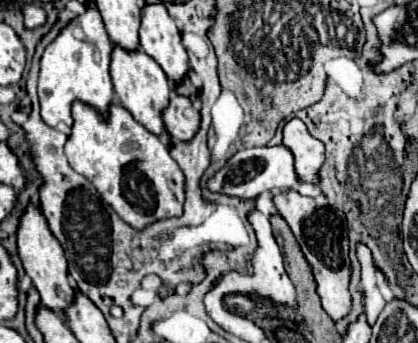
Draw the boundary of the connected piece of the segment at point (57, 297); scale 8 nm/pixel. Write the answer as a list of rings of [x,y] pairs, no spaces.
[[[28,202],[24,214],[20,216],[18,230],[16,230],[16,240],[18,240],[18,256],[22,260],[24,272],[32,278],[32,284],[40,292],[42,304],[46,304],[50,310],[54,310],[58,316],[62,316],[62,310],[74,298],[72,286],[68,284],[68,266],[66,266],[64,250],[62,250],[60,242],[54,238],[54,234],[50,232],[42,210],[36,208],[32,202]]]

